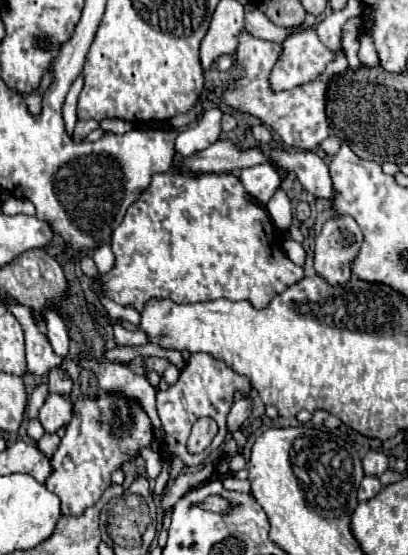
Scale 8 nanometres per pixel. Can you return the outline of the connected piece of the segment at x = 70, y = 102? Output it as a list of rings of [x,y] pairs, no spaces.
[[[79,76],[73,82],[73,86],[71,86],[71,90],[65,98],[65,104],[63,104],[63,120],[65,120],[65,128],[67,128],[69,136],[73,134],[73,128],[75,128],[75,122],[77,122],[77,98],[79,98],[81,88],[83,88],[83,78]]]

